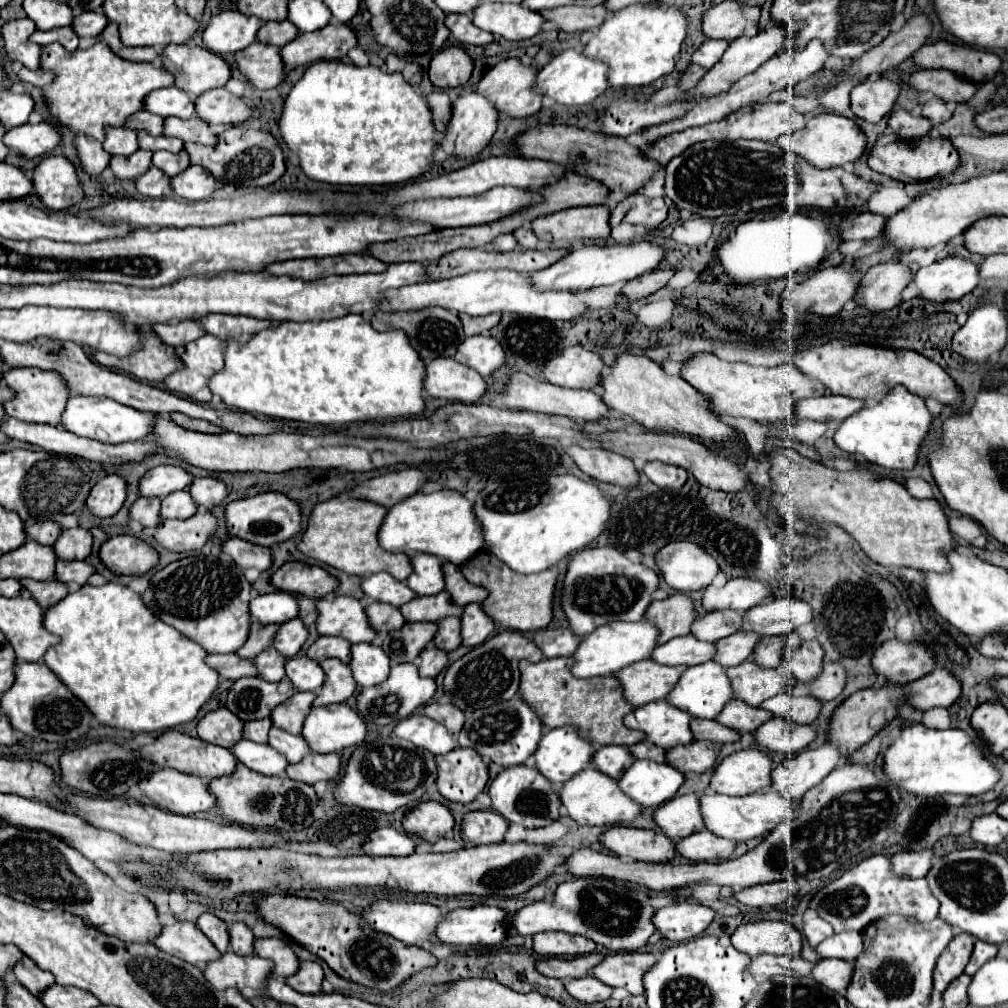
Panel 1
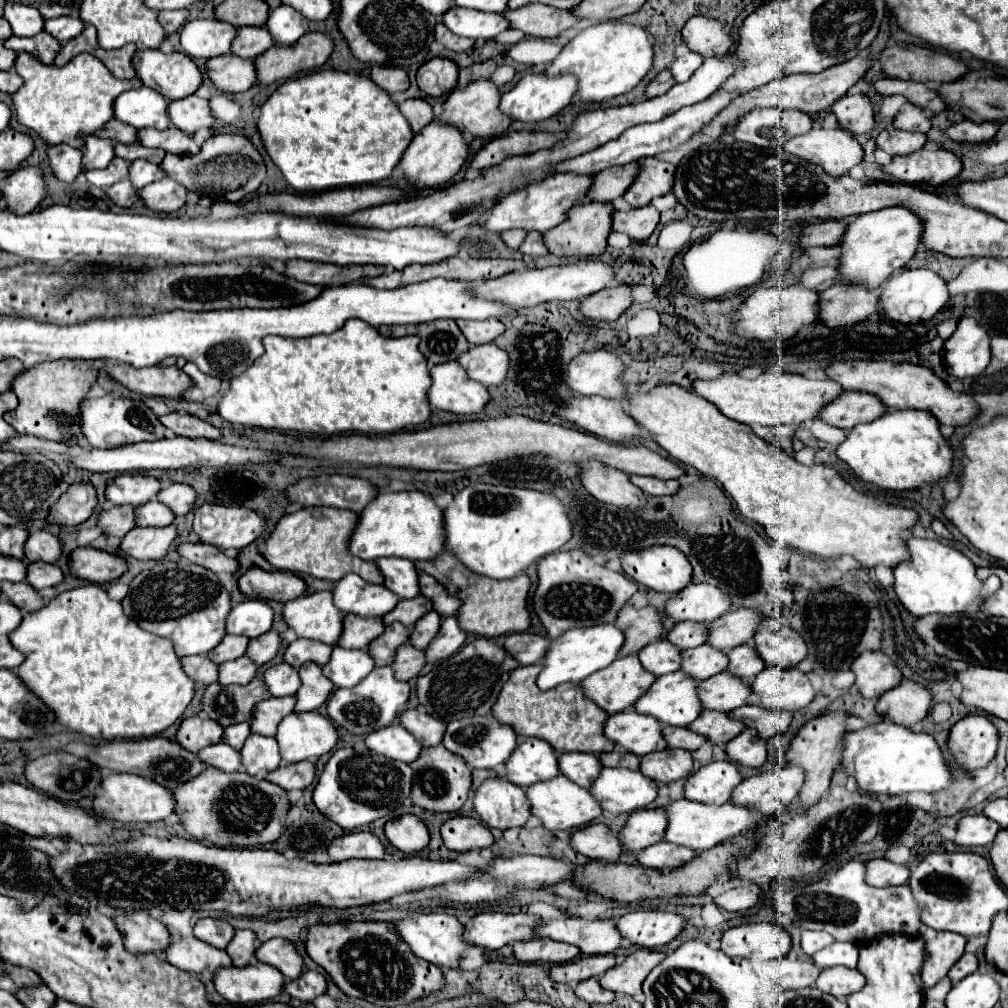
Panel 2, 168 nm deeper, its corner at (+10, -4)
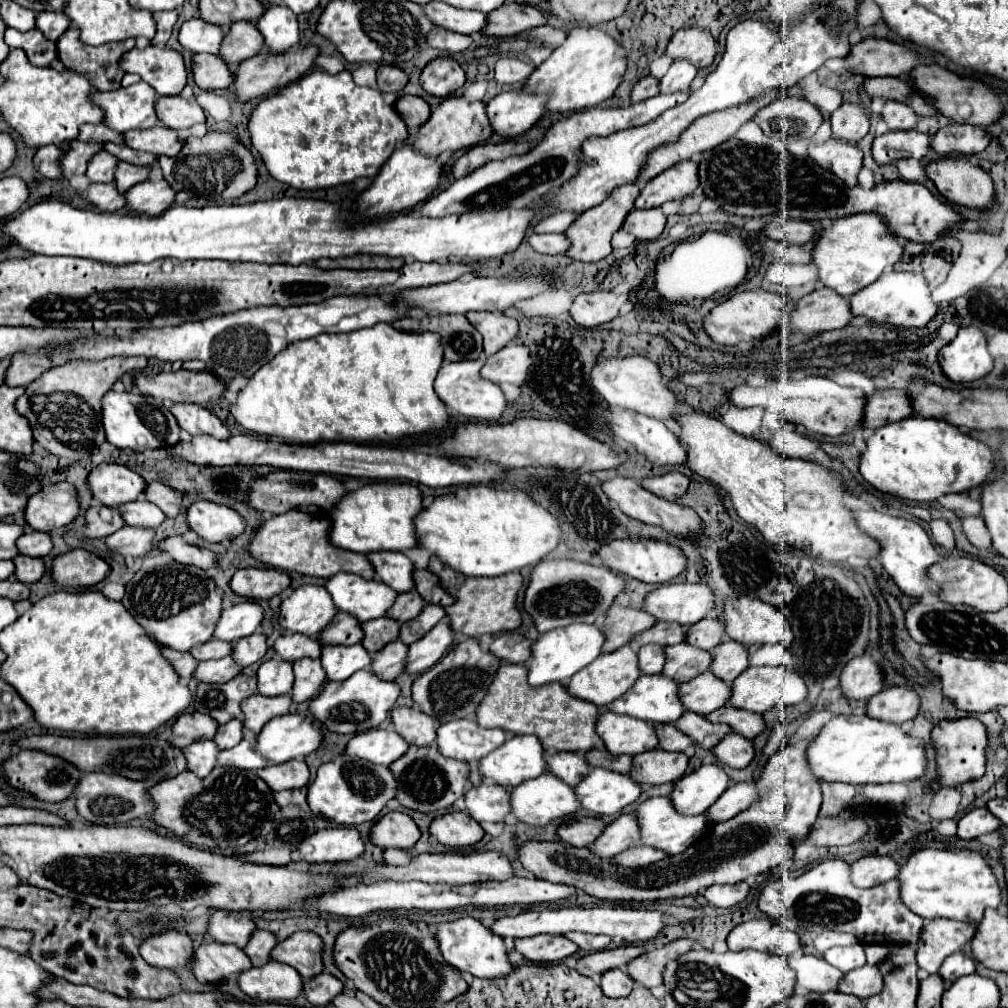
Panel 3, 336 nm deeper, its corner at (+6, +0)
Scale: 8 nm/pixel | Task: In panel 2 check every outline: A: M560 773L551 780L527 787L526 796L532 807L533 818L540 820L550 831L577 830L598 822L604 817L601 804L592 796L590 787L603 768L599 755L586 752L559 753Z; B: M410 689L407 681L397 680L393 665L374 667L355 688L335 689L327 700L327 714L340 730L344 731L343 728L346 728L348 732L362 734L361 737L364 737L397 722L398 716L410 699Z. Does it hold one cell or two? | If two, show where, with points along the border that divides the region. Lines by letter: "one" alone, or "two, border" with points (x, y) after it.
A: two, border (561, 774), (563, 773), (588, 789)
B: one

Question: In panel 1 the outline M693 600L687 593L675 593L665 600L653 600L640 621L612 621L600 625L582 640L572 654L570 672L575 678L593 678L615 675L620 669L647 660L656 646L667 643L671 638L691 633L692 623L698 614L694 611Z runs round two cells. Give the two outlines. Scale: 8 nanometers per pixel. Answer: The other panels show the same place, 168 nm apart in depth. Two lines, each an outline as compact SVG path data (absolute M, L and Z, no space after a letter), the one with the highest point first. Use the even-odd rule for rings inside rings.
M678 592L665 600L653 600L648 605L644 619L655 625L659 632L658 644L662 645L671 638L691 633L692 623L698 616L694 610L689 595Z
M646 619L640 621L612 621L611 623L600 625L582 640L572 654L573 664L570 672L575 678L593 678L600 676L615 675L620 669L639 663L640 660L647 660L655 651L658 645L659 632L655 625L647 622Z

